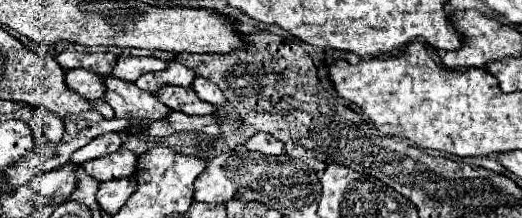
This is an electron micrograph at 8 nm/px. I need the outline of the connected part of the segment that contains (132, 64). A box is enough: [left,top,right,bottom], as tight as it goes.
[112,55,166,83]

